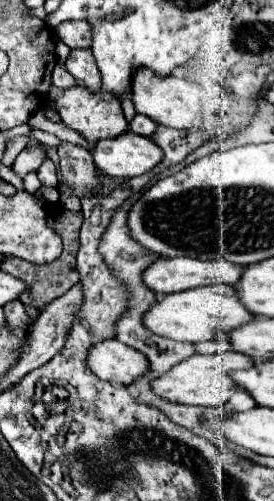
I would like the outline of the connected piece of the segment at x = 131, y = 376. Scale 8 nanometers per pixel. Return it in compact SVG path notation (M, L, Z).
M105 340L91 348L87 364L93 374L111 384L129 386L149 372L149 362L141 352L121 344L119 340Z

